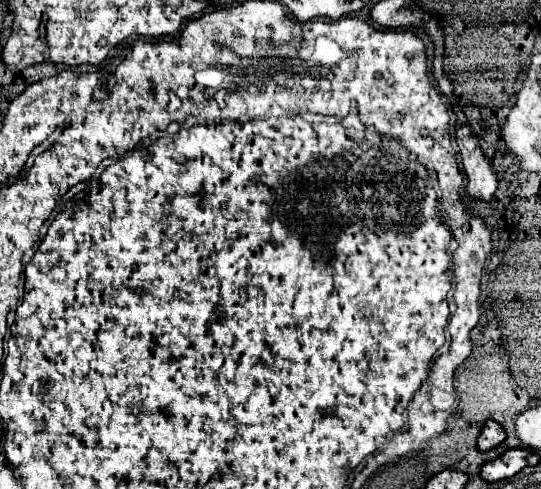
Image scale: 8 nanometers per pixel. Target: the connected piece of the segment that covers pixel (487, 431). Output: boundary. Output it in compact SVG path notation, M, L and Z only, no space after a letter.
M488 420L484 426L482 426L482 432L478 436L478 450L490 450L490 448L496 448L502 440L506 438L502 426L494 420Z

